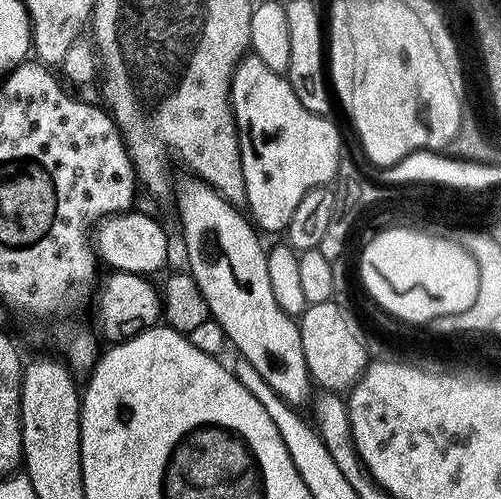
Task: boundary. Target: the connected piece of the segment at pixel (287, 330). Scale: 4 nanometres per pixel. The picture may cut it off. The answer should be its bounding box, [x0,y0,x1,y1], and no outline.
[174,179,314,407]

